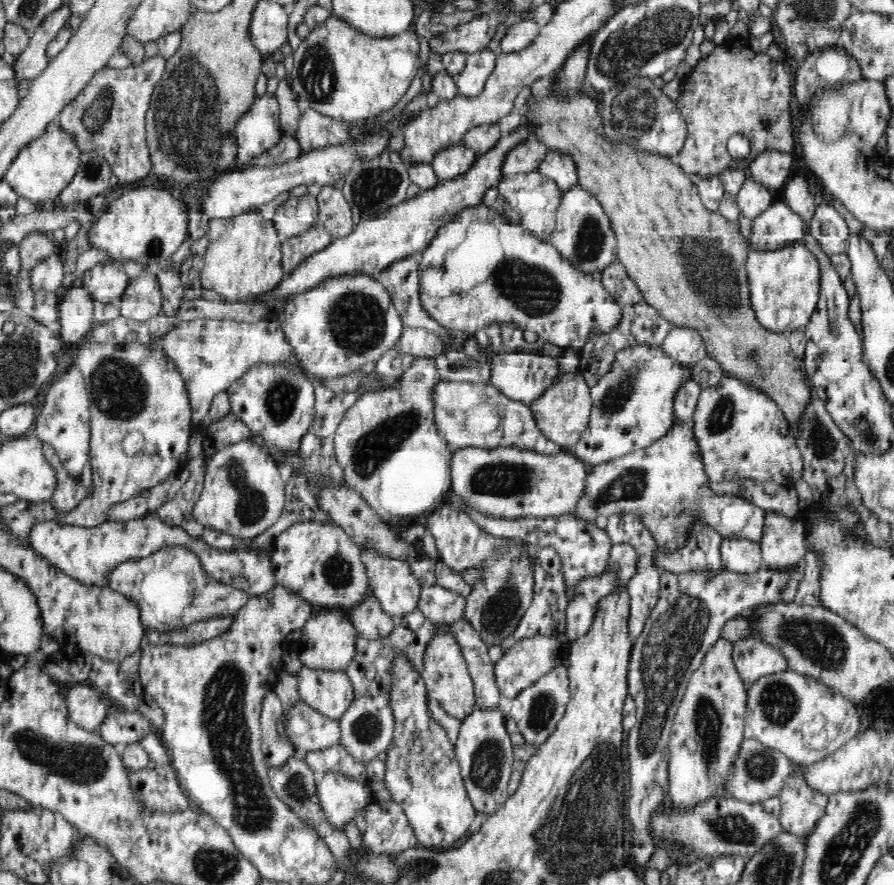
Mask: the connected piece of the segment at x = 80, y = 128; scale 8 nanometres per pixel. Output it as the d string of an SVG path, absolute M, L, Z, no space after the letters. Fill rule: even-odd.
M158 54L124 69L104 67L58 114L58 122L74 136L82 153L95 151L110 162L121 183L145 178L152 173L147 146L145 112L156 83L165 72L166 59Z

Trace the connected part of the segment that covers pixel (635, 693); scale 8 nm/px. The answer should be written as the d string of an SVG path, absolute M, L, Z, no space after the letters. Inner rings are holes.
M710 567L685 569L682 572L661 570L658 601L646 620L643 632L633 641L628 664L628 695L636 703L636 724L629 730L628 764L630 764L630 788L625 804L625 812L632 824L632 846L630 860L636 866L648 866L656 850L651 837L651 816L665 805L670 794L670 779L668 778L669 743L673 718L683 694L685 693L691 675L702 665L704 656L721 638L722 627L728 620L752 611L760 604L776 604L777 601L787 603L795 601L798 583L802 580L803 568L796 568L790 574L772 572L760 568L756 574L736 574L726 569L712 571Z

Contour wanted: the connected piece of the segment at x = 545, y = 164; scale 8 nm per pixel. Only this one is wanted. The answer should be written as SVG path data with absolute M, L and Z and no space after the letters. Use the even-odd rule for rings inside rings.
M549 149L537 172L554 180L562 196L579 184L576 162L568 152Z

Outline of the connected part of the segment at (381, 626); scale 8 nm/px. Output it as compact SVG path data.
M374 595L364 605L357 606L350 619L356 634L372 640L390 636L395 627L392 616L381 608Z

